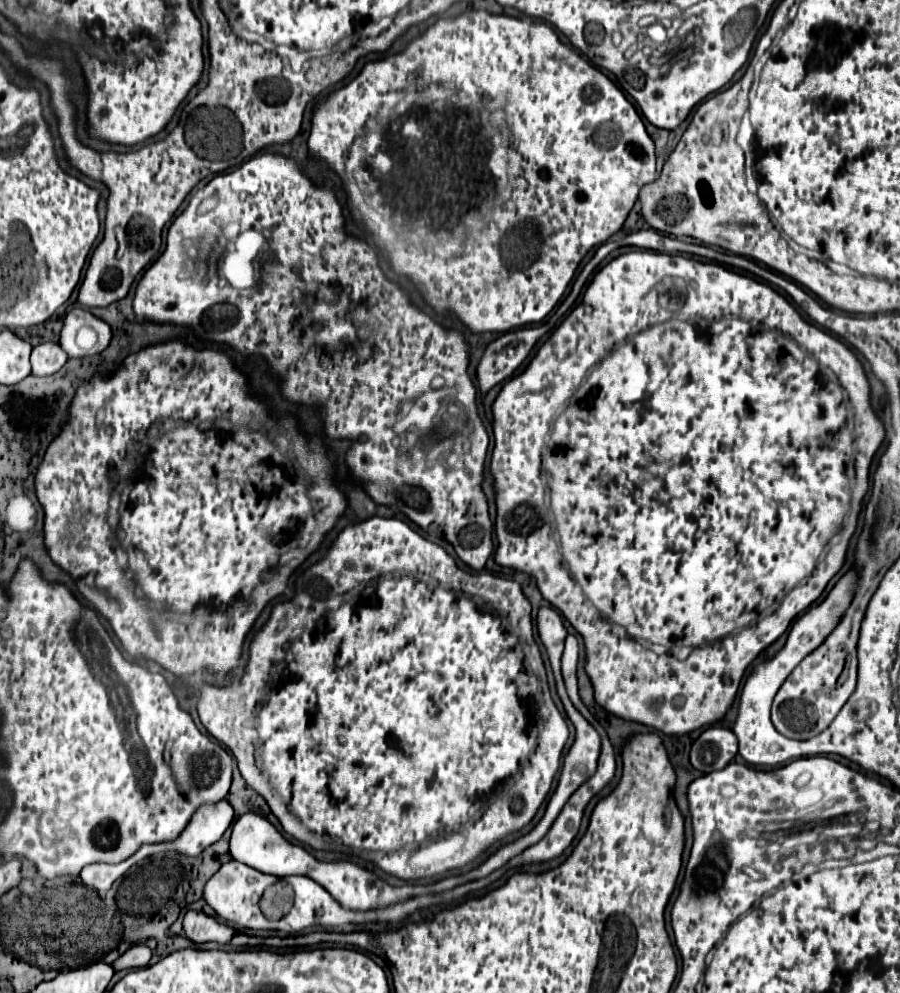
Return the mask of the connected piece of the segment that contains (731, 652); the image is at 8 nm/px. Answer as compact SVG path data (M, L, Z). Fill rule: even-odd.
M636 249L636 251L628 251L628 253L622 253L622 255L618 255L618 257L616 257L616 259L612 259L612 261L610 261L610 263L608 263L608 265L604 265L604 267L602 267L602 269L600 269L600 271L598 271L598 273L596 273L596 275L594 275L594 279L592 279L592 283L590 283L590 285L588 285L588 289L586 289L586 293L584 293L584 297L582 297L582 303L580 303L580 305L578 305L578 307L576 307L576 309L574 309L574 311L572 311L572 313L570 313L570 315L568 315L568 317L566 317L566 319L564 319L564 323L562 323L562 325L560 325L560 327L558 327L558 329L556 329L556 331L554 331L554 333L552 333L552 337L550 337L550 339L548 339L548 341L546 341L546 343L544 343L544 345L542 345L542 347L540 347L540 349L538 349L538 353L536 353L536 357L534 357L534 359L532 359L532 361L530 361L530 363L528 363L528 367L526 367L526 371L524 371L524 373L520 373L520 375L516 375L516 377L512 377L512 379L510 379L510 381L508 381L508 383L506 383L506 385L504 385L504 387L502 387L502 391L500 391L500 393L498 393L498 397L496 397L496 401L494 401L494 405L492 405L492 413L494 413L494 423L492 423L492 427L494 427L494 443L496 443L496 445L494 445L494 451L492 451L492 463L490 463L490 467L492 467L492 475L494 475L494 489L496 489L496 509L498 509L498 519L496 519L496 537L498 537L498 549L496 549L496 555L494 555L494 559L496 559L496 563L498 563L498 565L502 565L502 567L512 567L512 569L518 569L518 571L524 571L524 573L528 573L528 575L532 575L532 577L534 577L534 579L536 579L536 585L538 585L538 589L540 589L540 593L542 593L542 597L544 597L544 599L546 599L546 601L548 601L548 603L550 603L550 605L552 605L552 607L556 607L556 609L558 609L558 611L562 611L562 615L564 615L564 617L566 617L566 619L568 619L568 621L570 621L570 623L572 623L572 627L574 627L574 629L576 629L576 631L578 631L578 633L580 633L580 635L582 635L582 637L584 637L584 645L586 645L586 673L588 673L588 677L590 677L590 681L592 681L592 685L594 685L594 697L596 697L596 703L598 703L598 705L602 705L602 707L604 707L604 709L606 709L606 711L610 711L610 713L614 713L614 715L618 715L618 717L622 717L622 719L630 719L630 721L638 721L638 723L644 723L644 725L648 725L648 727L654 727L654 729L658 729L658 731L662 731L662 733L666 733L666 735L684 735L684 733L690 733L690 731L694 731L694 729L700 729L700 727L704 727L704 725L712 725L712 723L716 723L716 721L720 721L720 719L722 719L722 717L724 717L724 713L726 713L726 711L728 711L728 707L730 707L730 705L732 705L732 701L734 701L734 697L736 697L736 691L738 691L738 685L740 685L740 679L742 679L742 675L744 675L744 671L746 671L746 667L748 667L748 665L750 665L750 663L752 663L752 661L754 661L754 659L756 659L756 657L758 657L758 653L760 653L760 651L762 651L762 649L766 649L766 647L768 647L768 645L770 645L770 643L774 643L774 641L776 641L776 639L778 639L778 637L780 637L780 635L782 635L782 633L784 633L784 631L786 631L786 629L788 629L788 625L790 625L790 623L792 623L792 619L794 619L794 617L796 617L796 615L798 615L798 613L800 613L800 611L804 611L804 609L806 609L806 607L808 607L808 605L812 605L812 603L814 603L814 601L816 601L816 599L818 599L818 597L820 597L820 595L822 595L822 591L824 591L824 589L826 589L826 585L828 585L828 581L830 581L830 579L832 579L832 577L834 577L834 575L836 575L836 573L838 573L838 569L840 569L840 567L842 567L842 563L844 563L844 555L846 555L846 547L848 547L848 545L849 545L849 541L850 541L850 539L851 539L851 538L850 538L850 537L852 537L852 533L854 533L854 527L856 527L856 517L858 517L858 513L860 513L860 512L861 512L861 511L862 511L862 507L860 507L860 506L861 506L861 503L862 503L862 502L863 502L863 500L864 500L864 495L866 495L866 491L868 491L868 473L870 473L870 463L872 463L872 457L874 457L874 453L876 453L876 451L878 451L878 447L880 447L880 443L882 443L882 439L884 439L884 425L882 425L882 421L880 421L880 419L878 419L878 417L876 417L876 415L874 415L874 411L872 411L872 407L870 407L870 385L868 385L868 379L866 379L866 375L864 375L864 369L862 369L862 363L860 363L860 361L858 361L858 359L856 359L856 355L854 355L854 353L852 353L852 351L850 351L850 349L848 349L848 347L846 347L846 345L844 345L844 343L842 343L842 341L838 341L838 339L836 339L836 337L832 337L832 335L828 335L828 333L824 333L824 331L820 331L820 329L818 329L818 327L814 327L814 325L810 325L810 323L808 323L808 321L804 321L804 319L802 319L802 317L800 317L800 313L798 313L798 311L796 311L796 309L794 309L794 307L792 307L792 305L790 305L790 303L788 303L788 301L786 301L786 299L784 299L784 297L782 297L782 295L780 295L780 293L776 293L776 291L774 291L774 289L772 289L772 287L768 287L768 285L766 285L766 283L760 283L760 281L756 281L756 279L752 279L752 277L746 277L746 275L740 275L740 273L734 273L734 271L728 271L728 269L724 269L724 267L722 267L722 265L716 265L716 263L700 263L700 261L694 261L694 259L692 259L692 258L690 258L690 257L685 257L685 256L682 256L682 254L677 254L677 255L667 255L667 254L664 254L664 253L658 253L658 252L656 252L656 251L640 251L640 249ZM666 277L670 277L670 279L672 279L672 277L678 277L678 279L684 279L684 283L686 283L686 301L684 301L684 305L682 305L682 307L680 307L680 311L678 311L678 313L672 313L672 311L668 311L668 309L666 309L666 307L662 307L662 303L660 303L660 291L658 291L658 287L656 287L656 285L658 285L658 283L662 283L662 281L664 281L664 279L666 279ZM838 531L840 531L840 539L841 539L841 540L840 540L840 541L838 541L838 545L834 545L834 547L830 547L830 551L828 551L828 553L826 553L826 545L828 545L828 541L830 541L830 539L832 539L832 537L834 537L834 535L836 535L836 533L838 533ZM774 605L776 605L776 609L774 609L774 611L772 611L772 613L768 613L768 615L766 615L766 611L768 611L768 607L774 607ZM626 631L628 631L628 635L634 635L634 637L635 637L635 638L640 638L640 639L645 639L645 640L648 640L648 641L650 641L650 642L651 642L651 643L653 643L653 644L660 644L660 645L664 645L664 646L666 646L666 647L667 647L667 648L668 648L668 649L671 649L671 648L672 648L672 647L674 647L674 646L676 646L676 645L678 645L678 646L688 646L688 647L692 647L692 648L694 648L694 649L693 649L693 651L692 651L692 652L691 652L691 653L690 653L690 655L688 655L688 659L684 659L684 661L678 661L678 659L676 659L676 657L674 657L674 656L672 656L672 655L671 655L671 654L663 654L663 655L659 655L659 656L658 656L658 655L656 655L656 653L654 653L654 652L653 652L653 651L652 651L652 650L650 650L650 649L648 649L648 648L645 648L645 647L643 647L643 646L642 646L642 645L641 645L641 643L640 643L640 642L637 642L637 641L635 641L635 640L633 640L633 639L632 639L632 638L630 638L630 637L628 637L628 635L626 635ZM666 667L670 667L670 675L672 675L672 677L674 677L674 679L672 679L672 681L654 681L654 679L666 679L666 673L668 673L668 671L666 671Z

